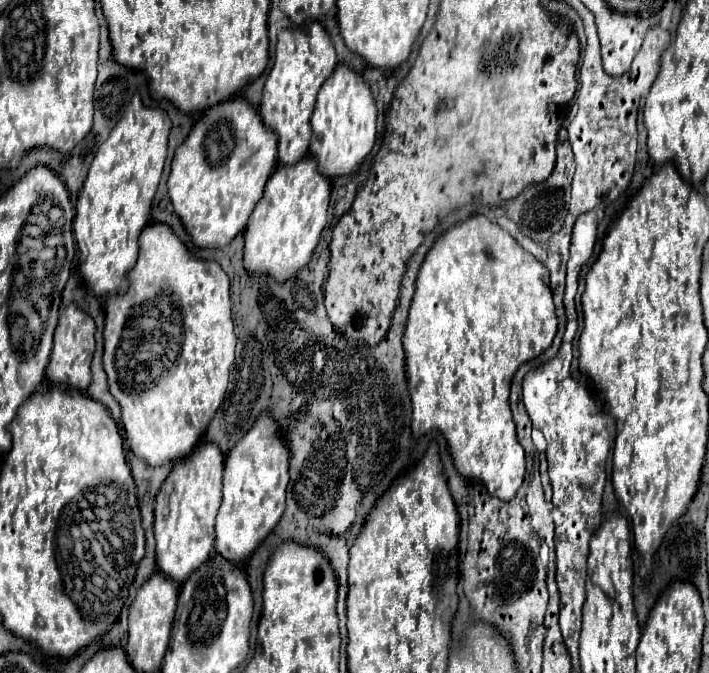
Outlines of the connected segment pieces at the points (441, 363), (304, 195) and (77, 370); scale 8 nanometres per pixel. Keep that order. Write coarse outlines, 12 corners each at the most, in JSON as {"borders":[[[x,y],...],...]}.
{"borders":[[[483,214],[421,264],[413,438],[511,500],[511,378],[551,346],[549,270]],[[313,156],[277,168],[243,232],[253,276],[289,280],[327,224]],[[65,308],[47,380],[81,392],[91,384],[95,322]]]}

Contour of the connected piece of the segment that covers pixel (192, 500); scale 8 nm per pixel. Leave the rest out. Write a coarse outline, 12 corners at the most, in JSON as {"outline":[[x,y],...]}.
{"outline":[[199,444],[155,500],[157,568],[181,586],[215,544],[223,456]]}

